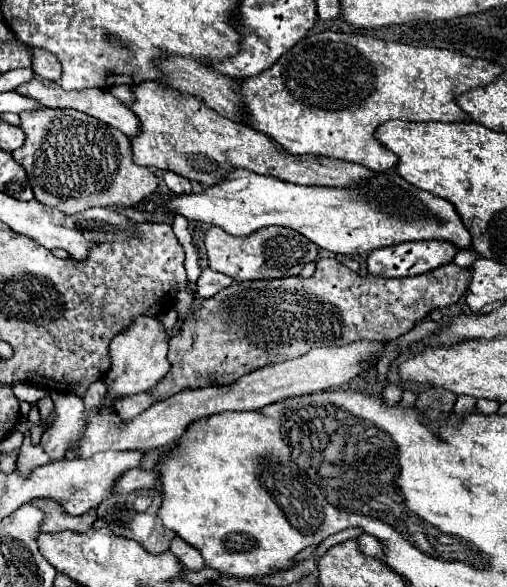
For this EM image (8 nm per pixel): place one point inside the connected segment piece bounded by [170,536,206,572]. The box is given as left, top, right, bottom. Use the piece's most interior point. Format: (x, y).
(190, 557)

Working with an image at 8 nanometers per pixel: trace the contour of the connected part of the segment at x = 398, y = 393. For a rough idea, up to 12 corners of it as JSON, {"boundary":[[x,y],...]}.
{"boundary":[[388,384],[384,388],[386,404],[398,404],[404,384]]}

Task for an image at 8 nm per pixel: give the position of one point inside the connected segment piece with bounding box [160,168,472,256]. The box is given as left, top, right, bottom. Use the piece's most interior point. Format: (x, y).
(384, 210)

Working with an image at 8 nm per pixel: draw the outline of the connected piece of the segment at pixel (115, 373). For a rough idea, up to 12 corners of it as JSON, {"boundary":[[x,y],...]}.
{"boundary":[[136,316],[112,338],[116,396],[146,392],[168,372],[168,334]]}

